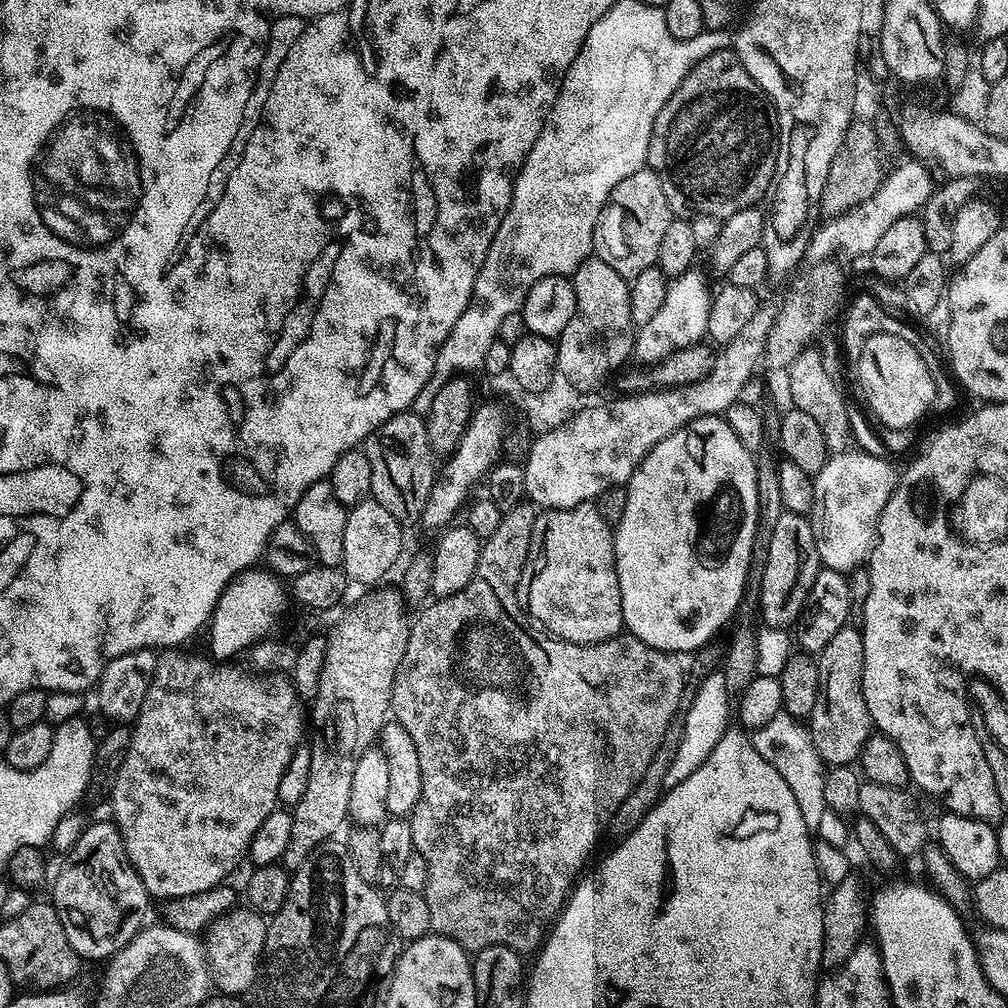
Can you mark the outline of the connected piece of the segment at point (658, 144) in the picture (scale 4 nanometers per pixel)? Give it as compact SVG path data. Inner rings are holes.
M723 48L699 60L662 106L652 124L646 164L662 178L666 202L677 217L695 214L723 218L753 207L759 201L756 199L773 187L779 149L780 134L771 98L750 78L735 51Z

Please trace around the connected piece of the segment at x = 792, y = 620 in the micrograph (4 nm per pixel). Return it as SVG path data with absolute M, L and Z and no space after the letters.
M784 510L774 532L766 537L768 553L762 556L766 572L762 574L759 619L767 626L787 629L795 625L808 597L810 586L821 570L820 555L811 519L799 512Z

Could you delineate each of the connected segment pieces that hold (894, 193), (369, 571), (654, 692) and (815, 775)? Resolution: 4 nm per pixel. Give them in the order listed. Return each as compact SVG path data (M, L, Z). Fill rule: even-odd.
M905 158L896 169L889 171L884 180L858 206L854 206L849 212L840 216L825 219L812 234L812 241L808 244L807 259L812 264L823 264L831 261L831 256L864 256L871 257L874 246L882 239L882 234L898 218L917 215L931 198L934 191L934 183L928 174L929 167L915 158Z
M369 498L363 500L360 504L351 505L348 508L348 517L346 518L346 535L342 538L342 558L344 559L342 571L344 575L348 577L353 585L379 585L381 583L379 580L395 566L396 559L399 558L400 551L404 548L403 531L405 532L405 529L400 521L394 518L394 514L390 514L390 510L386 510L386 506L382 506L376 500Z
M531 502L505 512L502 522L498 522L498 530L483 541L474 578L470 578L458 594L433 599L417 615L421 616L411 621L406 654L402 654L392 687L391 715L395 723L402 725L406 734L414 738L418 766L422 766L421 799L414 806L410 819L416 851L426 858L428 881L423 894L426 906L430 906L430 926L435 935L458 942L458 946L469 954L480 952L486 946L506 946L527 954L535 953L543 945L550 925L570 895L577 879L576 871L591 854L596 839L600 832L602 836L614 810L622 806L626 794L630 794L630 790L638 786L642 774L646 774L646 766L654 762L654 754L658 754L662 738L666 738L666 730L670 730L670 722L681 711L680 699L684 696L684 672L676 661L679 659L671 652L651 648L631 634L621 634L601 644L572 644L568 640L557 640L533 623L527 611L522 609L518 587L524 563L530 554L537 515L537 505Z
M780 711L766 725L755 729L751 738L758 754L762 754L762 758L766 758L766 762L770 762L778 774L782 774L786 786L790 786L790 794L794 794L794 802L798 802L798 810L802 810L802 822L806 822L809 833L816 834L824 820L824 812L829 811L824 793L826 765L814 746L811 731L800 724L803 723L797 717Z

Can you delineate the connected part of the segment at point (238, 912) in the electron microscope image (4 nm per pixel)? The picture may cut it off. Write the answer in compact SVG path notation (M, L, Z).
M247 906L237 907L210 925L206 933L206 955L212 983L223 995L239 997L255 980L257 983L267 933L265 917Z

